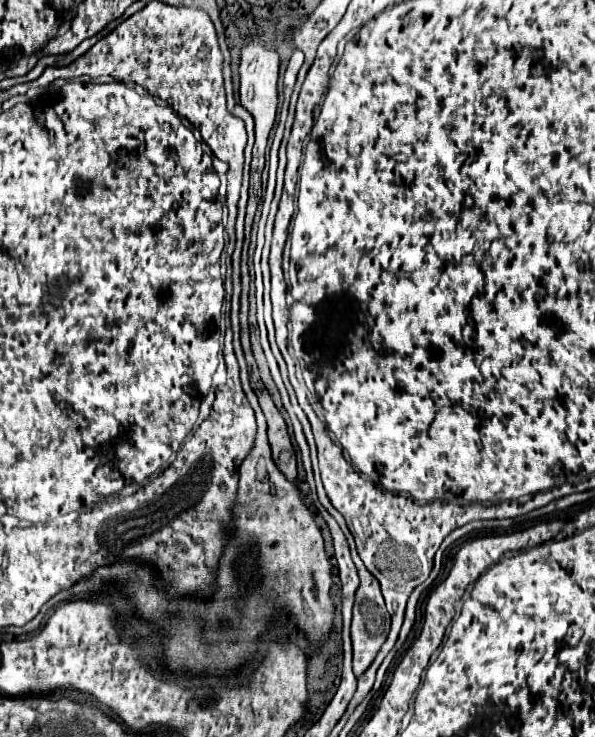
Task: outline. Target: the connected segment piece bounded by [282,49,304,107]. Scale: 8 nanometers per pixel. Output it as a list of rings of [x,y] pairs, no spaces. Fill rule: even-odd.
[[[296,49],[292,53],[292,59],[290,59],[290,63],[286,67],[286,73],[284,73],[284,91],[282,91],[284,93],[284,107],[288,107],[288,99],[292,95],[292,87],[296,83],[296,75],[298,75],[302,63],[304,63],[304,53],[300,49]]]

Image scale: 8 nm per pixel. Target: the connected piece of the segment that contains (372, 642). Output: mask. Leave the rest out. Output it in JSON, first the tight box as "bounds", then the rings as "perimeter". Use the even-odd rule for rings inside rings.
{"bounds":[342,527,390,677],"perimeter":[[[348,527],[342,529],[348,537],[348,543],[350,543],[350,551],[352,551],[352,561],[358,569],[358,577],[360,577],[360,587],[356,591],[356,603],[354,603],[354,617],[352,617],[352,647],[354,647],[354,673],[356,677],[362,675],[368,665],[374,661],[376,653],[380,651],[382,643],[386,641],[386,635],[388,635],[388,629],[390,629],[390,615],[386,611],[386,605],[384,605],[384,599],[382,599],[382,593],[380,593],[380,583],[372,577],[372,573],[364,567],[364,563],[360,561],[358,553],[356,553],[356,547],[354,547],[354,537],[352,533],[348,531]]]}

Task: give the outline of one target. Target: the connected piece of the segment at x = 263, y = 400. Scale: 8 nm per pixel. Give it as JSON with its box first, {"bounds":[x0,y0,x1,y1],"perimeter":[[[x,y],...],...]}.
{"bounds":[252,385,292,457],"perimeter":[[[252,385],[254,393],[258,395],[260,407],[264,409],[264,415],[268,419],[268,437],[270,437],[270,445],[272,445],[272,453],[274,457],[278,457],[280,451],[292,451],[292,443],[288,439],[288,431],[286,431],[286,423],[282,419],[282,415],[278,413],[276,405],[272,403],[270,395],[266,389],[260,389],[260,385]]]}

